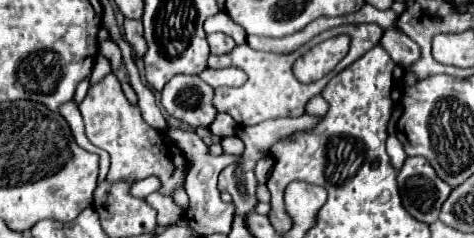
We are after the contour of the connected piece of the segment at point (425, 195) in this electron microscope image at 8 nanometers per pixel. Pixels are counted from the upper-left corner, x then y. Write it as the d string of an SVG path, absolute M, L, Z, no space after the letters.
M407 158L397 180L403 208L419 222L437 222L439 210L451 194L451 186L437 176L431 164L425 158Z

